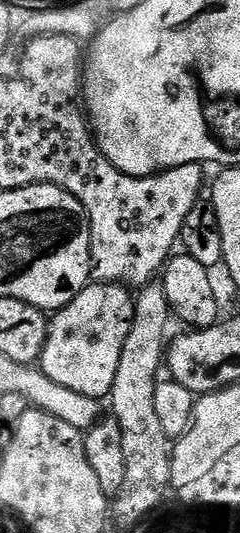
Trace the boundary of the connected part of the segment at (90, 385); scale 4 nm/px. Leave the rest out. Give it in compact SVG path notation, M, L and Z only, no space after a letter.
M88 283L87 288L81 290L77 298L73 298L73 302L69 302L50 317L47 341L41 357L44 374L69 390L77 390L77 394L89 394L89 398L94 400L102 401L110 397L117 366L120 365L121 350L125 347L125 338L128 337L130 324L133 322L135 299L122 284Z

